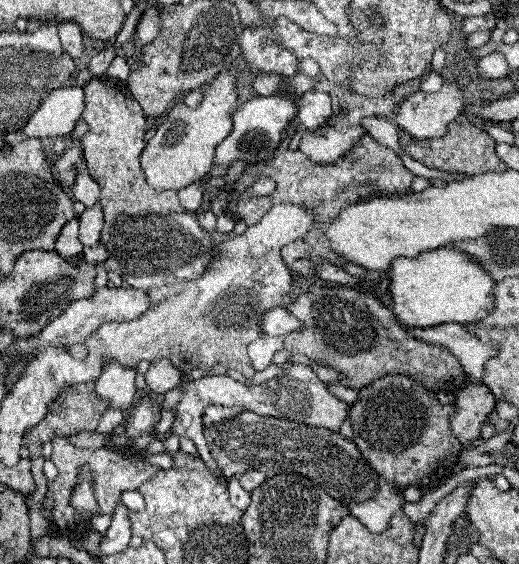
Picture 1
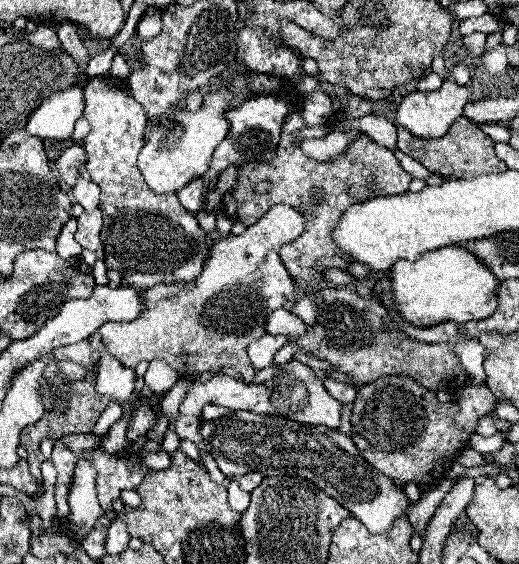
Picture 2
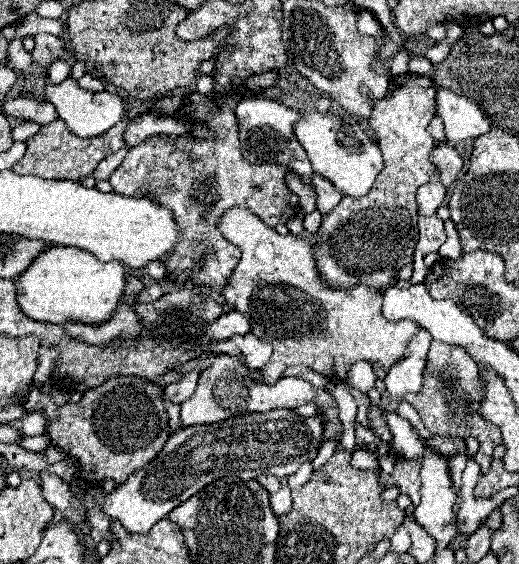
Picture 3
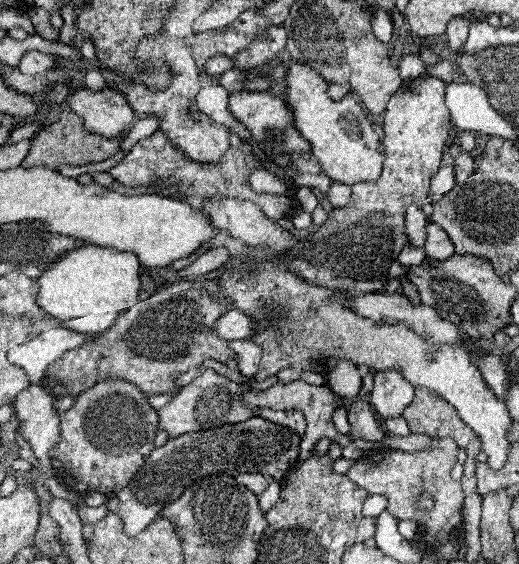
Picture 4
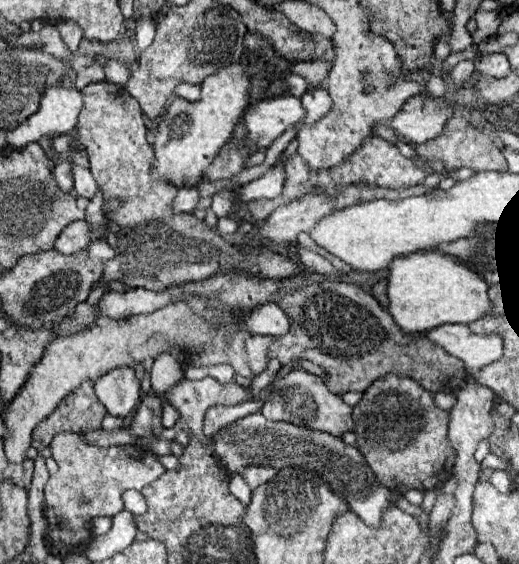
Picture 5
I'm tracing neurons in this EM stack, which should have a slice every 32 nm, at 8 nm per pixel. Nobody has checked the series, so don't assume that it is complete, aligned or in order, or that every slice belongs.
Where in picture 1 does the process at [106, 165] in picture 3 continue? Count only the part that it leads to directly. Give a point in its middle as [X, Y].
[419, 170]

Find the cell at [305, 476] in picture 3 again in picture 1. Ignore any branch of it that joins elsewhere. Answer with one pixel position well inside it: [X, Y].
[297, 393]

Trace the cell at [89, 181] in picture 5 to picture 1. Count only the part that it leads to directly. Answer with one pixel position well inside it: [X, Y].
[86, 191]

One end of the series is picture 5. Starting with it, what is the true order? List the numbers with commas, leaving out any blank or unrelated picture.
5, 4, 1, 2, 3

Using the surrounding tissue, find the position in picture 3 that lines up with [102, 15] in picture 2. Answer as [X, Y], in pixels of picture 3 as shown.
[416, 15]

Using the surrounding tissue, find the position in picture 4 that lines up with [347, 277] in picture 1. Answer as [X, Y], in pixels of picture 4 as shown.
[181, 273]

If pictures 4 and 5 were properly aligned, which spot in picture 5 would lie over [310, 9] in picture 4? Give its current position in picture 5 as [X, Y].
[218, 13]

